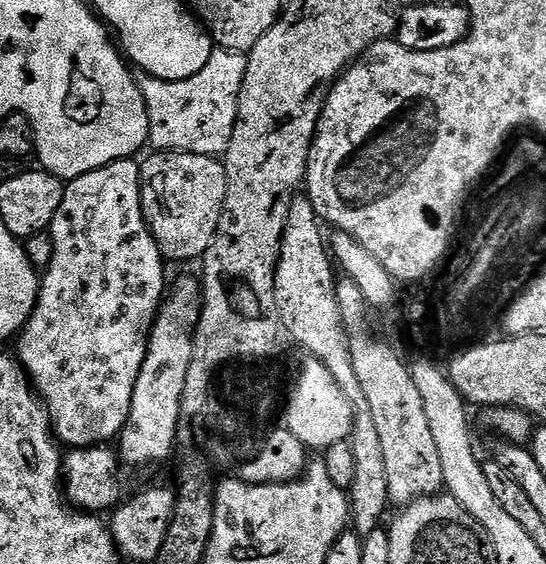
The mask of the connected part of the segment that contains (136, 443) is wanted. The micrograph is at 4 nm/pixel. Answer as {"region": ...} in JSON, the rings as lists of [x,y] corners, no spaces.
{"region":[[[196,278],[178,280],[176,288],[173,291],[171,288],[170,294],[163,300],[152,333],[148,336],[146,361],[134,385],[128,424],[118,436],[118,451],[125,464],[156,463],[166,458],[172,446],[178,443],[176,431],[181,430],[182,389],[186,389],[186,373],[190,373],[192,337],[199,319],[198,304],[201,299],[202,283]]]}

